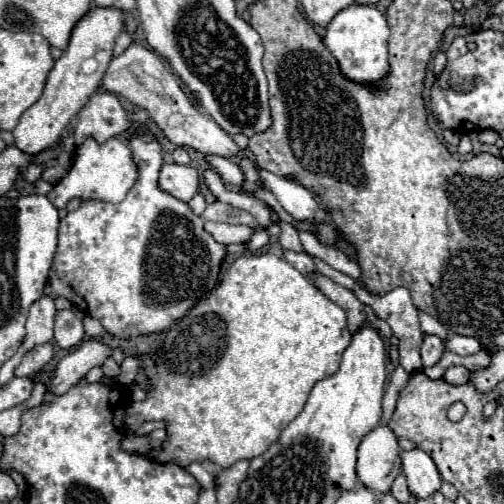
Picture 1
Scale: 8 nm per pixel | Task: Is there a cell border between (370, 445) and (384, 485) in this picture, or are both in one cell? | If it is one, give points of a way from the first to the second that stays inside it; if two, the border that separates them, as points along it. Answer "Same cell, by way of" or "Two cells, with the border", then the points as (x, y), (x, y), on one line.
Same cell, by way of (376, 468), (379, 483)

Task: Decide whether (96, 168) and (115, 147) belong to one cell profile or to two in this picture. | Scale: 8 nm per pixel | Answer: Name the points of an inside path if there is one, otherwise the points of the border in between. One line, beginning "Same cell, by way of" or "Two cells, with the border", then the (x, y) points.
Same cell, by way of (105, 168)

